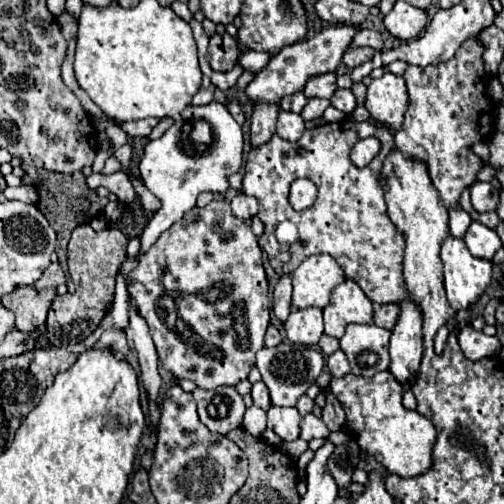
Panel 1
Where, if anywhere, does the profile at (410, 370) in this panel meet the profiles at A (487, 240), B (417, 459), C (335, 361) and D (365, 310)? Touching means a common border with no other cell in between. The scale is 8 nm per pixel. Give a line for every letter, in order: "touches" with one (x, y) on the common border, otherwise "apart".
A: apart
B: touches (395, 378)
C: apart
D: apart

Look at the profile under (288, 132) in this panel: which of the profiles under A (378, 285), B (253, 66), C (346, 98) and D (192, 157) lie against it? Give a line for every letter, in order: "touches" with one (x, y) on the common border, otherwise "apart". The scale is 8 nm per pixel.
A: touches (290, 140)
B: apart
C: apart
D: apart

